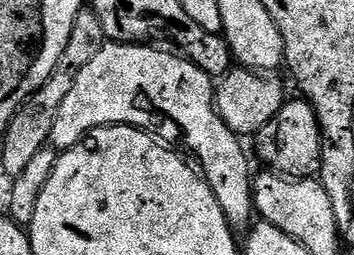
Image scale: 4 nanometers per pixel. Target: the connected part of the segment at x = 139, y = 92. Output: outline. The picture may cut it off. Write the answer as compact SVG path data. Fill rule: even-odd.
M105 43L98 55L94 55L94 59L90 59L90 63L82 67L78 79L74 79L74 87L70 87L66 100L62 102L58 119L54 119L51 148L57 151L72 149L87 133L101 129L104 125L129 125L145 130L165 146L189 149L196 156L195 164L210 191L214 191L214 199L218 199L218 207L222 207L222 215L226 215L229 225L236 231L244 228L247 230L254 221L256 198L252 195L254 168L248 162L245 142L234 131L230 131L230 127L226 127L226 123L220 118L220 112L216 110L213 77L179 52L167 53L164 49L167 48L157 47L152 43Z

